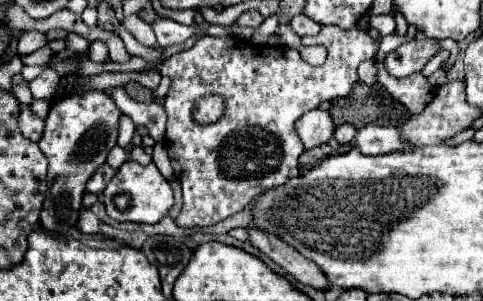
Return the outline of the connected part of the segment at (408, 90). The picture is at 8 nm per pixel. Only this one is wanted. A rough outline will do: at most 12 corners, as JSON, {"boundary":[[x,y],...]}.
{"boundary":[[377,65],[377,81],[411,113],[433,97],[423,73],[391,77]]}

